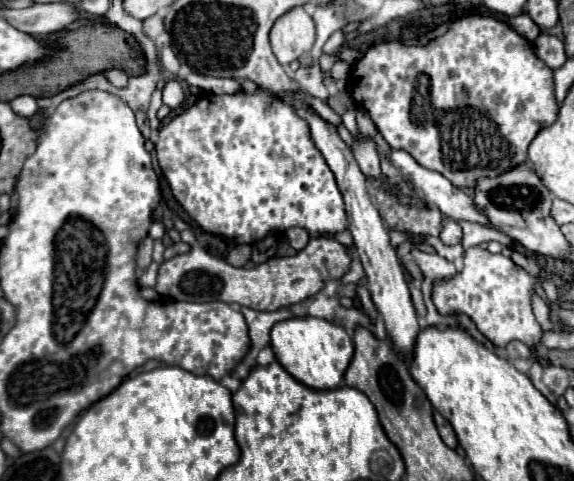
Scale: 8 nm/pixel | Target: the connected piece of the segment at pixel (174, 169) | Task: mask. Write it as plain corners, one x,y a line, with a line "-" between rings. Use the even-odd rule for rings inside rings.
258,90
254,94
246,94
246,92
236,92
236,94
226,94
226,96
216,96
216,94
206,94
200,100
196,100
192,106
184,108
180,114
176,114
174,118
170,118
158,132
158,142
156,142
156,156
158,156
158,164
162,168
164,178
168,180
168,186
172,190
172,196
176,198
176,202
190,214
190,218
206,232
216,234
216,236
224,236
234,240
236,244
254,244
260,238
264,238
266,234
282,234
284,230
292,228
292,226
300,226
306,228
312,238
320,236
322,232
342,232
348,228
348,220
346,220
346,210
344,210
344,200
342,194
338,190
336,178
332,174
332,170
328,168
322,152
316,148
316,144
312,142
310,136
310,126
304,118
300,118
296,114
296,110
282,102
278,96

